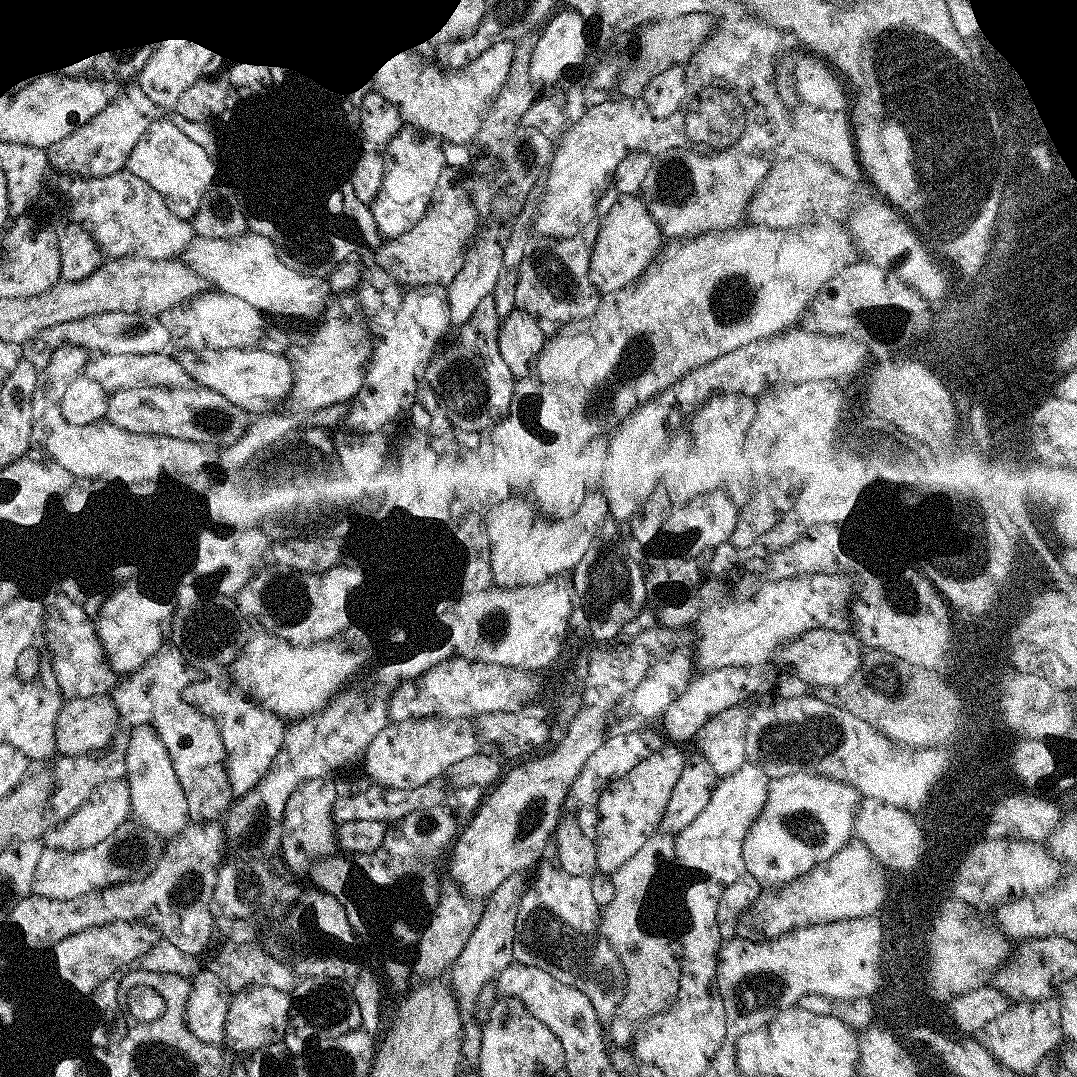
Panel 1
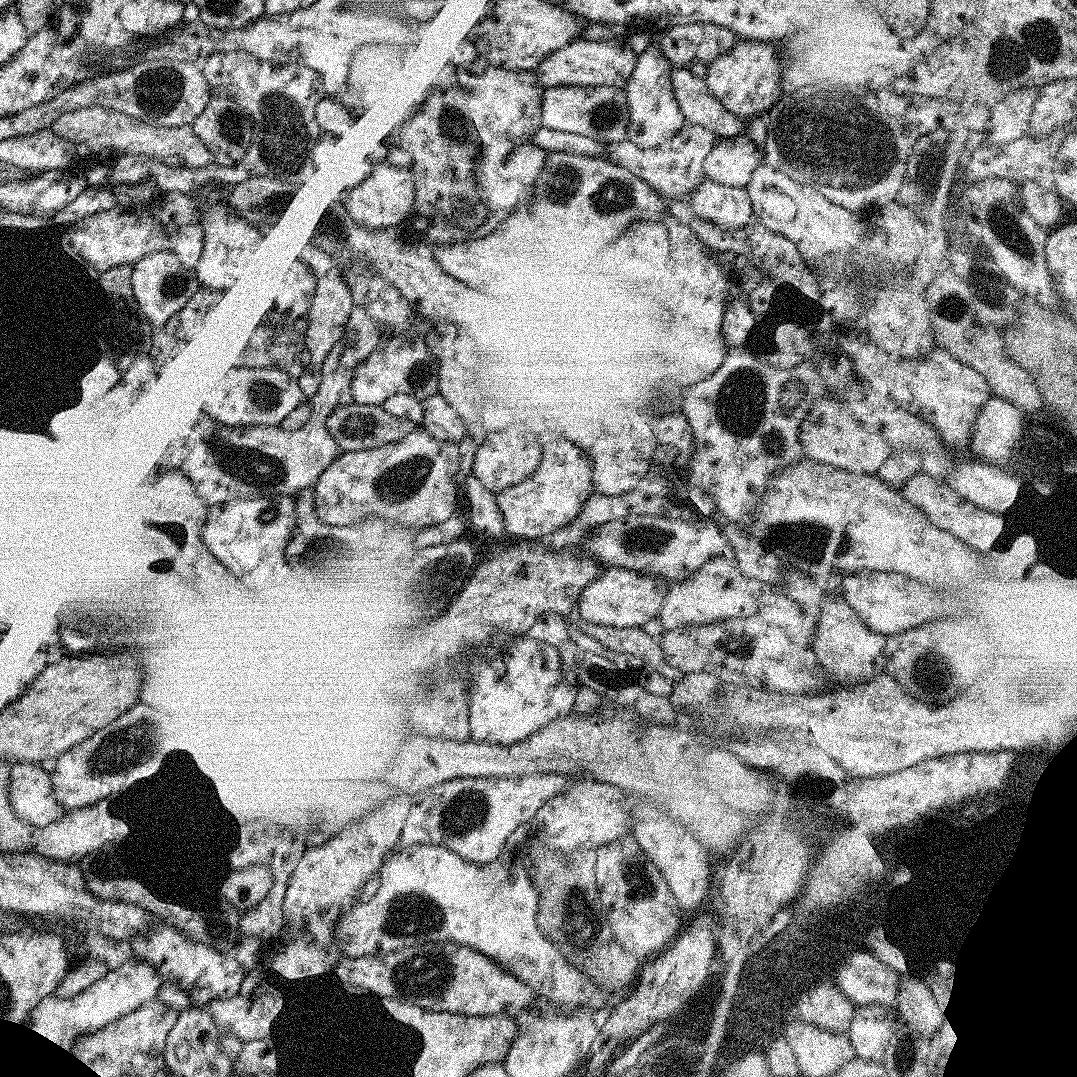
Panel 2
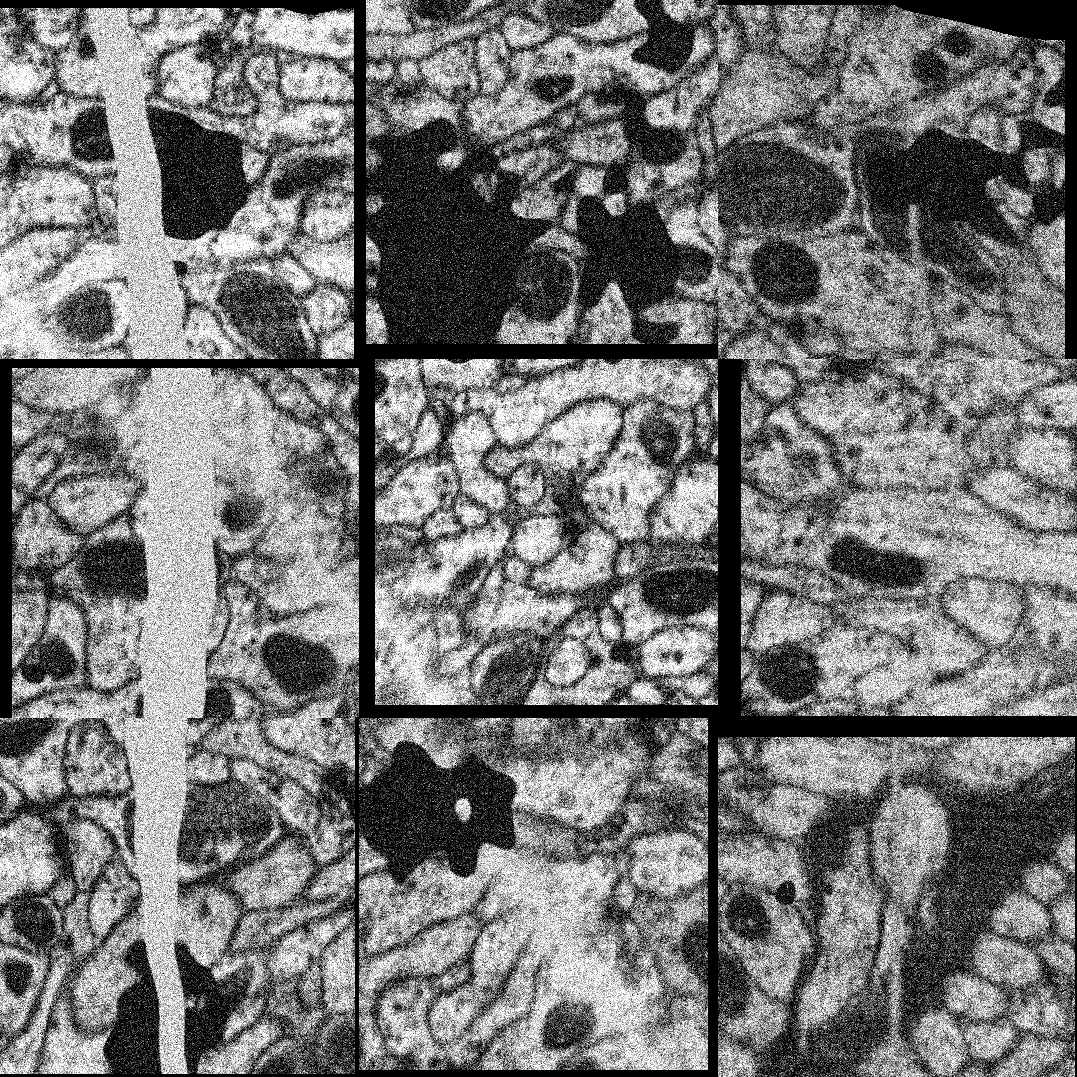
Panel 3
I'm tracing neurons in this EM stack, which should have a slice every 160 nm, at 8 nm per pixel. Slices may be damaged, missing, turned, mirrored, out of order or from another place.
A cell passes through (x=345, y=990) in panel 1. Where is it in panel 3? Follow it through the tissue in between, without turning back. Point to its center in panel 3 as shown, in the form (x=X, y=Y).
(x=33, y=922)

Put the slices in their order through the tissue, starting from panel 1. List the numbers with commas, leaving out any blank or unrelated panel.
1, 3, 2

